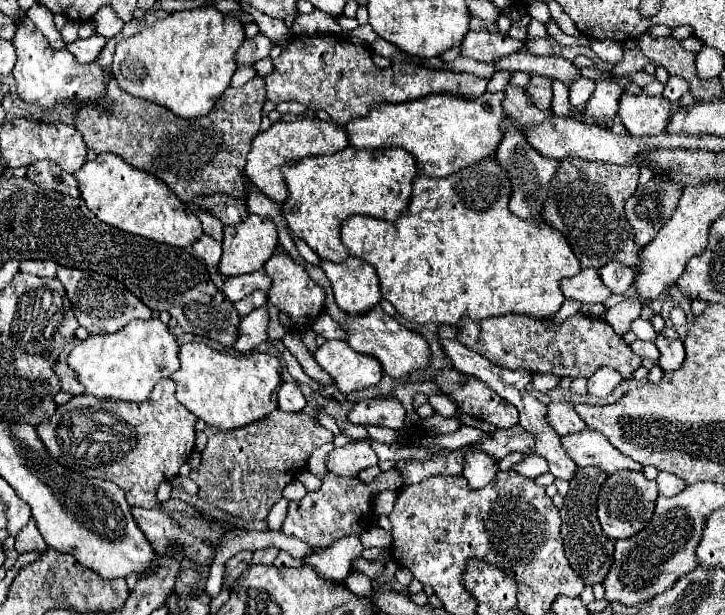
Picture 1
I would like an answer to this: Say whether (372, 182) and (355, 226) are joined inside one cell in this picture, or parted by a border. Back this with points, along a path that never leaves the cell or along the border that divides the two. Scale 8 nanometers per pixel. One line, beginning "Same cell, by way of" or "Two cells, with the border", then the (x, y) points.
Two cells, with the border (349, 253), (341, 242), (340, 237), (341, 224), (344, 222), (344, 219), (349, 219), (354, 215), (361, 215), (388, 220)

